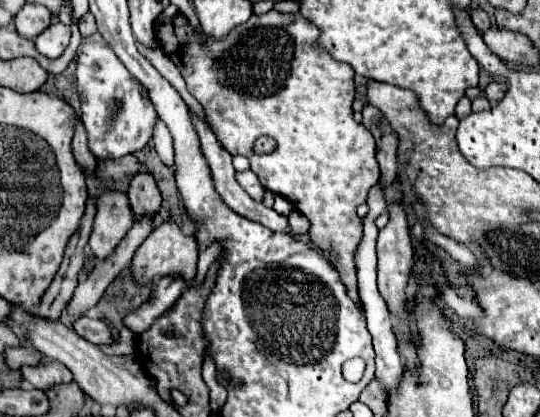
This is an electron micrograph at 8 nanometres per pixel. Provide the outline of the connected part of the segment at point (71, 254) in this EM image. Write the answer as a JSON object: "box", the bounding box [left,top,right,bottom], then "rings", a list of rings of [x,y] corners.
{"box":[31,198,97,322],"rings":[[[89,198],[87,200],[87,210],[81,218],[81,224],[67,244],[61,268],[57,270],[49,290],[41,296],[41,304],[31,312],[33,316],[49,320],[49,322],[57,322],[61,318],[61,312],[65,310],[65,306],[69,304],[69,300],[71,300],[71,296],[77,288],[77,276],[83,270],[83,262],[85,262],[83,248],[89,240],[95,212],[97,212],[95,198]]]}

